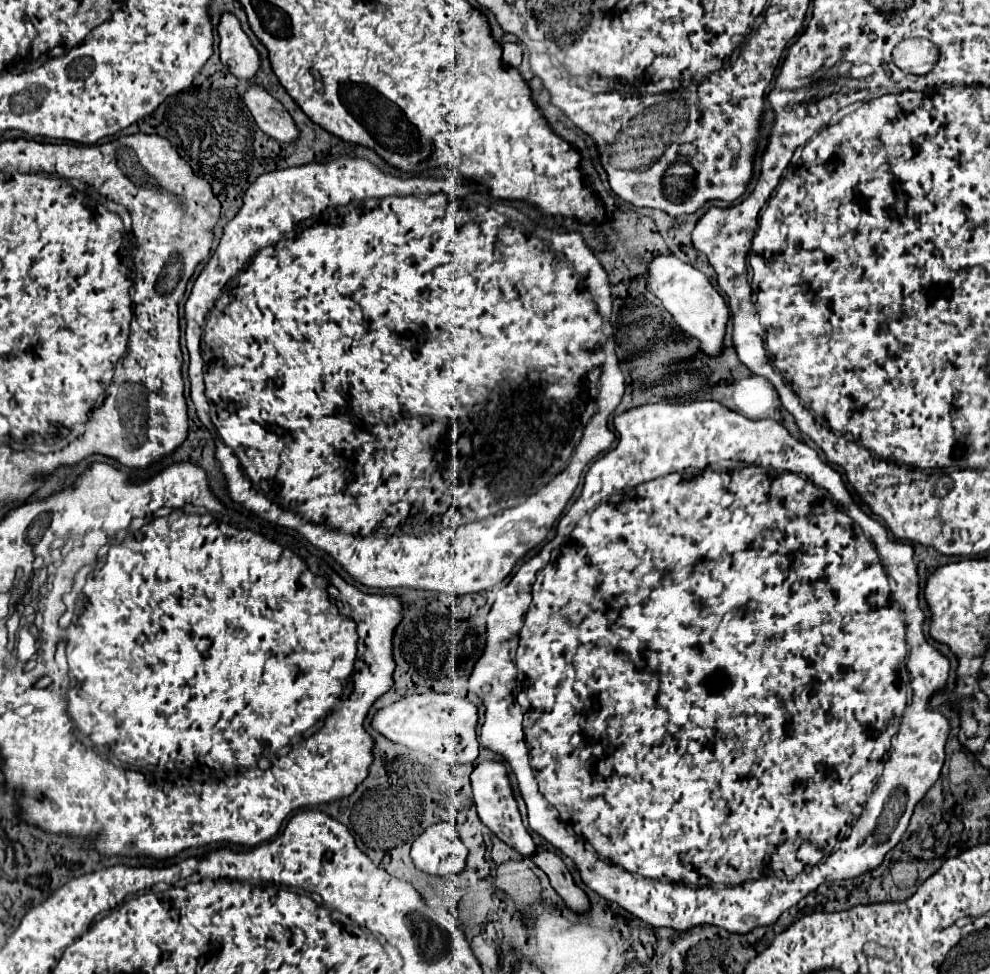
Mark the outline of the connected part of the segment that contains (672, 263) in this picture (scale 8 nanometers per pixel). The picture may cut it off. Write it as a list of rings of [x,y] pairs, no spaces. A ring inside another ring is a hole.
[[[655,256],[647,266],[647,290],[655,294],[663,306],[673,314],[681,330],[697,338],[707,356],[721,356],[721,344],[725,336],[725,324],[729,320],[729,308],[721,294],[711,286],[707,276],[697,268],[681,262],[677,256]]]

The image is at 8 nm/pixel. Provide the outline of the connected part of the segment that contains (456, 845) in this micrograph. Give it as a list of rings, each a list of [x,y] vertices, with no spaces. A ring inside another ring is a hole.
[[[449,822],[429,826],[411,846],[415,866],[427,874],[449,876],[465,868],[467,848],[457,830]]]

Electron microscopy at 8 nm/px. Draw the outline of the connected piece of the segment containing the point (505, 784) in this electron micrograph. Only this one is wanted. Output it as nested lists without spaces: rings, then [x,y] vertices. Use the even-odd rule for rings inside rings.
[[[487,760],[487,762],[477,764],[471,772],[471,786],[473,786],[473,802],[477,806],[477,814],[479,814],[481,822],[493,834],[497,834],[499,840],[503,840],[505,844],[509,844],[511,848],[515,848],[523,856],[527,856],[527,854],[533,856],[537,846],[535,846],[531,834],[527,832],[527,828],[521,822],[521,814],[519,814],[519,808],[517,808],[517,800],[513,796],[513,788],[511,788],[505,764],[497,762],[497,760]]]

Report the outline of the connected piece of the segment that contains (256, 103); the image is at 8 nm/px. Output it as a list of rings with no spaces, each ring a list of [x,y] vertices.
[[[251,84],[245,90],[245,104],[267,136],[279,142],[291,142],[297,138],[299,130],[291,120],[291,114],[261,84]]]

